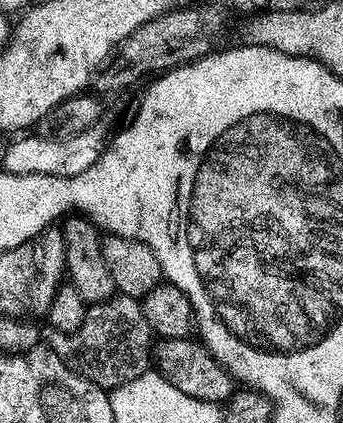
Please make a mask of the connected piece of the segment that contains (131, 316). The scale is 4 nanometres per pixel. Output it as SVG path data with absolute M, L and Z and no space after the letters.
M119 293L106 303L91 304L79 331L62 333L48 329L43 332L42 339L71 371L105 389L121 387L126 381L149 370L154 345L154 336L144 316L141 300Z

